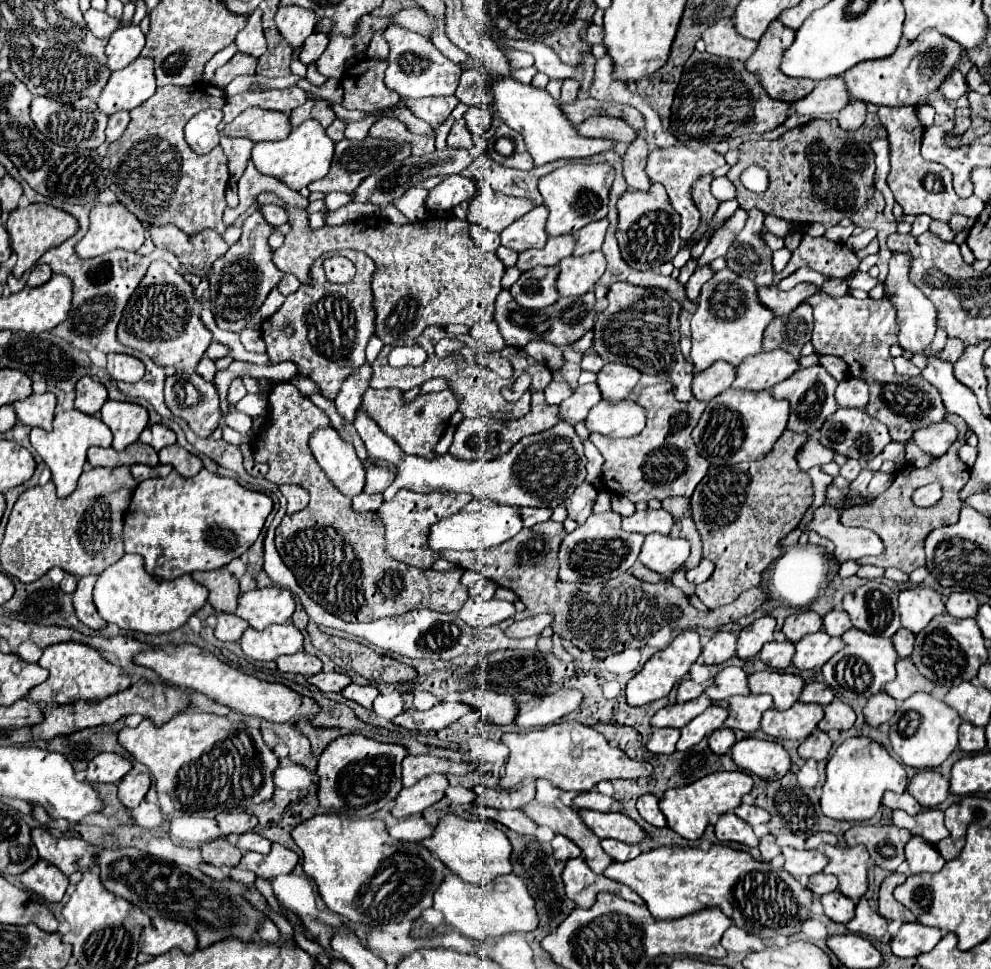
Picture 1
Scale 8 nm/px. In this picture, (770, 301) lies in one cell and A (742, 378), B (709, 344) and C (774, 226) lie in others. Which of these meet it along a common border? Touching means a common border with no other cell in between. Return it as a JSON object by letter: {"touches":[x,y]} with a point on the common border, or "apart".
{"A":"apart","B":{"touches":[763,303]},"C":"apart"}

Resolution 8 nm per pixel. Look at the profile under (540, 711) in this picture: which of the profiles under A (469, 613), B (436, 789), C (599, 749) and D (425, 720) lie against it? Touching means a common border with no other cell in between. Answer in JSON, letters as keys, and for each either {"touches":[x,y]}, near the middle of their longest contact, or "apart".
{"A":"apart","B":"apart","C":{"touches":[541,727]},"D":"apart"}

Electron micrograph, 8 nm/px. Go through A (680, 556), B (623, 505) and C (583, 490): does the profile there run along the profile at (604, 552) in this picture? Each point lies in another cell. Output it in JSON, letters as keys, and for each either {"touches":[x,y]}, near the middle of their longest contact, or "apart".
{"A":{"touches":[641,547]},"B":{"touches":[617,513]},"C":{"touches":[585,519]}}

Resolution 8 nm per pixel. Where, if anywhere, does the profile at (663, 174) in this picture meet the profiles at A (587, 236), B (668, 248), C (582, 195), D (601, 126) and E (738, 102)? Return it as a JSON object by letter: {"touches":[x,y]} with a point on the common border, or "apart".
{"A":"apart","B":{"touches":[673,209]},"C":"apart","D":"apart","E":{"touches":[697,142]}}

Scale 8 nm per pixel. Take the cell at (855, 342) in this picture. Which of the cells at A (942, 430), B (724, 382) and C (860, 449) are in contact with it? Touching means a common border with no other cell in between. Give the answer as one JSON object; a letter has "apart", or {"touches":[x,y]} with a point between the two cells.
{"A":{"touches":[926,426]},"B":"apart","C":{"touches":[879,422]}}

